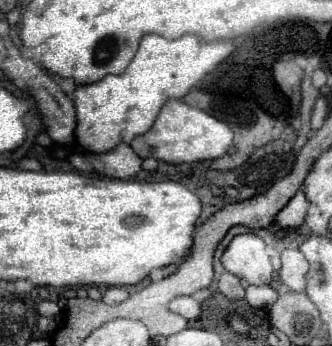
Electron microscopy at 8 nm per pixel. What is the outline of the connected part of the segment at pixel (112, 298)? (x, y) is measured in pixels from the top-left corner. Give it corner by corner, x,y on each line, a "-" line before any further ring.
108,288
102,300
104,300
106,304
120,304
120,302
124,302
126,298
128,298
128,292
126,292
124,288

